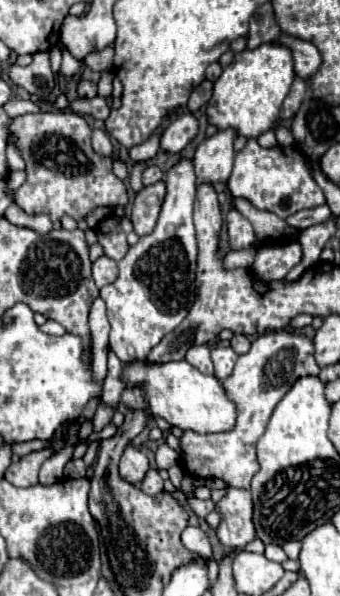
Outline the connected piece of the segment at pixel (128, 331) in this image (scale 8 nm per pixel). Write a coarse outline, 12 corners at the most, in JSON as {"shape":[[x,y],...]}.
{"shape":[[192,159],[166,173],[156,229],[100,289],[110,351],[150,349],[194,303]]}

